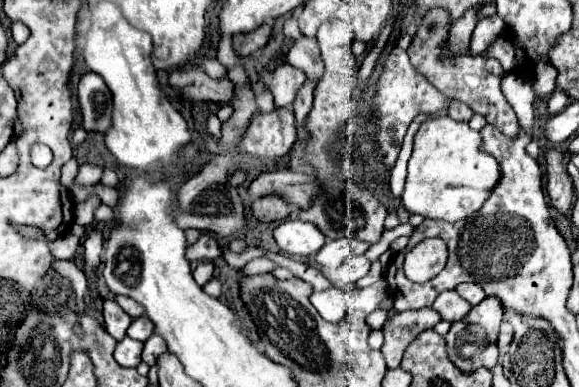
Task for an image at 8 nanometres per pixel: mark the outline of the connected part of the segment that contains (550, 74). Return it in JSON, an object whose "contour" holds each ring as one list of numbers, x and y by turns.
{"contour":[[539,63,539,65,535,67,535,71,533,71,531,77,533,77,532,87,535,89,537,97,541,99,543,95,547,95,547,93,551,93,551,91,555,89,557,70,549,67,549,65,545,67,543,63]]}

